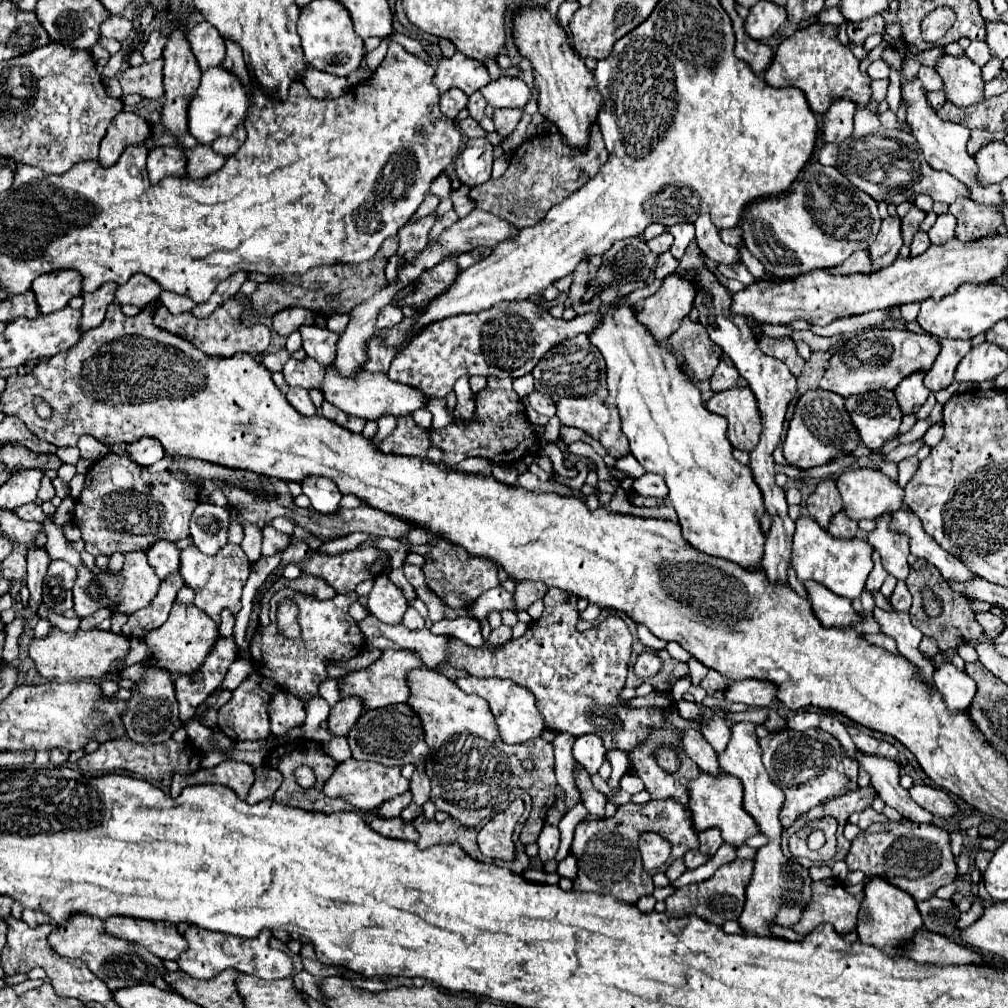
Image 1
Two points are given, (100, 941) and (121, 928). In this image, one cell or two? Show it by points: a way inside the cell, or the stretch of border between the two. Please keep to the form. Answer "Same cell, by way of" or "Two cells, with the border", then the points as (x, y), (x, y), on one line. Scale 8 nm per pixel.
Two cells, with the border (104, 920), (105, 931), (109, 935), (117, 939), (142, 945), (153, 955), (164, 960)

